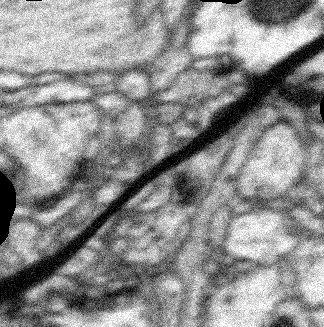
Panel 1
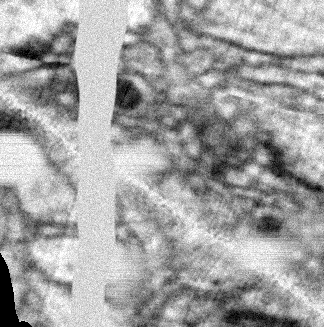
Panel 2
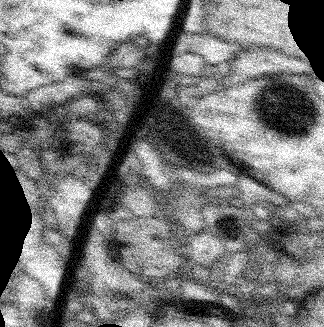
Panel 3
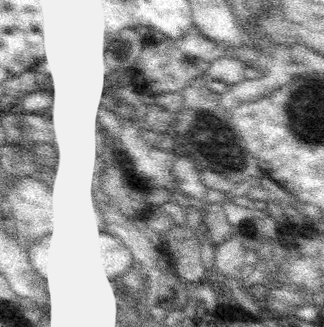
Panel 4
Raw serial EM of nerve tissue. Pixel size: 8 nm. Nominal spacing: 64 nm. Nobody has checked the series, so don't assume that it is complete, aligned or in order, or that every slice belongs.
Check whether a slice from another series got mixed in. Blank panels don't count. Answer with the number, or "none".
none

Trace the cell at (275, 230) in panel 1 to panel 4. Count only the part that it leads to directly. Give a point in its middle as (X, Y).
(107, 256)

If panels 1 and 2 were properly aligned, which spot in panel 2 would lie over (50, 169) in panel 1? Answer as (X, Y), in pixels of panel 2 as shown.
(307, 155)

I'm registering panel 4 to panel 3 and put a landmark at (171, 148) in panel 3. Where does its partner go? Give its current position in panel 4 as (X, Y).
(209, 153)

